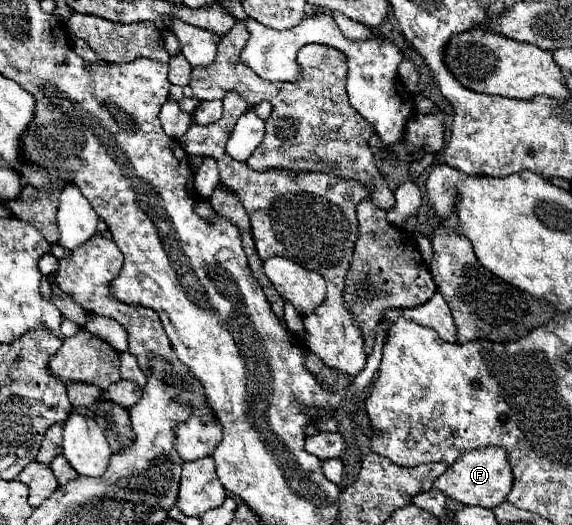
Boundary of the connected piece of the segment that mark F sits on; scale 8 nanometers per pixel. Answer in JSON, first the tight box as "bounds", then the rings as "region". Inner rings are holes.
{"bounds":[434,447,514,509],"region":[[[482,447],[482,449],[468,451],[460,459],[456,459],[448,467],[448,471],[444,471],[434,481],[434,489],[442,491],[446,497],[450,497],[462,505],[478,505],[478,507],[494,509],[508,499],[512,481],[514,479],[512,479],[506,451],[502,447]]]}

